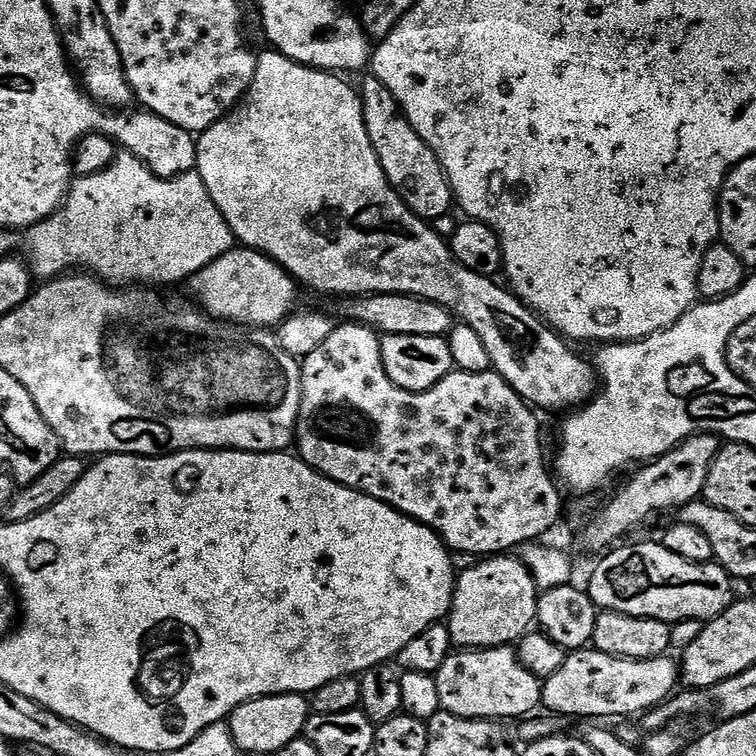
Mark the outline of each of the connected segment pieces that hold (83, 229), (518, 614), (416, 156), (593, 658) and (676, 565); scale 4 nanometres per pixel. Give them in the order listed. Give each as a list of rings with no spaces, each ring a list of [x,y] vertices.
[[[126,151],[115,156],[106,170],[73,179],[56,213],[27,229],[26,236],[26,259],[41,281],[54,280],[73,270],[83,270],[112,286],[152,286],[187,281],[236,244],[226,218],[222,218],[218,206],[214,206],[197,172],[193,170],[163,180],[154,175],[137,156],[131,156]]]
[[[497,554],[474,562],[456,577],[452,610],[446,617],[453,645],[460,650],[507,648],[536,624],[538,591],[530,570],[512,554]]]
[[[374,74],[364,85],[359,85],[360,101],[364,103],[366,134],[370,134],[370,146],[378,154],[378,162],[390,182],[390,186],[402,198],[402,202],[421,220],[434,221],[449,215],[454,208],[452,187],[430,146],[418,138],[414,126],[400,111],[390,86],[386,86]]]
[[[594,647],[578,648],[569,651],[564,657],[562,666],[550,674],[542,682],[540,690],[541,705],[553,716],[588,716],[584,718],[600,718],[596,716],[622,716],[618,718],[639,717],[652,708],[663,704],[669,696],[677,691],[678,664],[671,660],[671,655],[665,654],[649,660],[631,660],[630,658],[614,658],[610,654],[602,654]]]
[[[662,542],[627,544],[613,547],[597,559],[601,560],[586,583],[588,597],[596,603],[597,609],[654,618],[674,625],[683,620],[713,620],[732,605],[734,580],[721,564],[699,564],[678,558],[678,554],[666,550]]]

